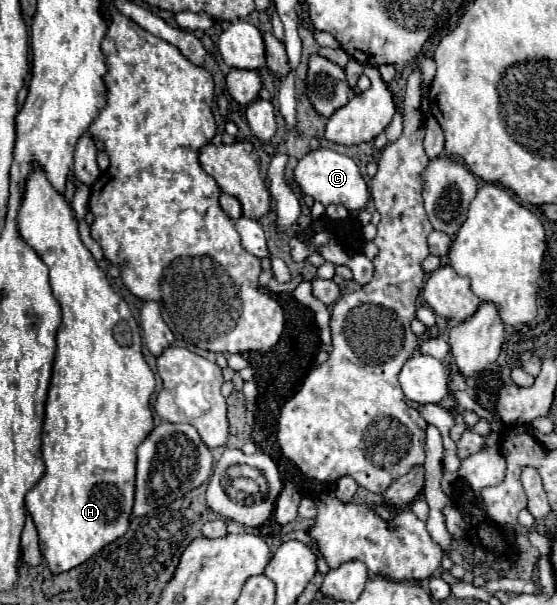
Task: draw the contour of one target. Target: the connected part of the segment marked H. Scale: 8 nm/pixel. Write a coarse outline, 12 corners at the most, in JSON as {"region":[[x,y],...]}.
{"region":[[28,174],[18,234],[62,308],[44,562],[76,568],[130,524],[156,378],[64,194]]}

